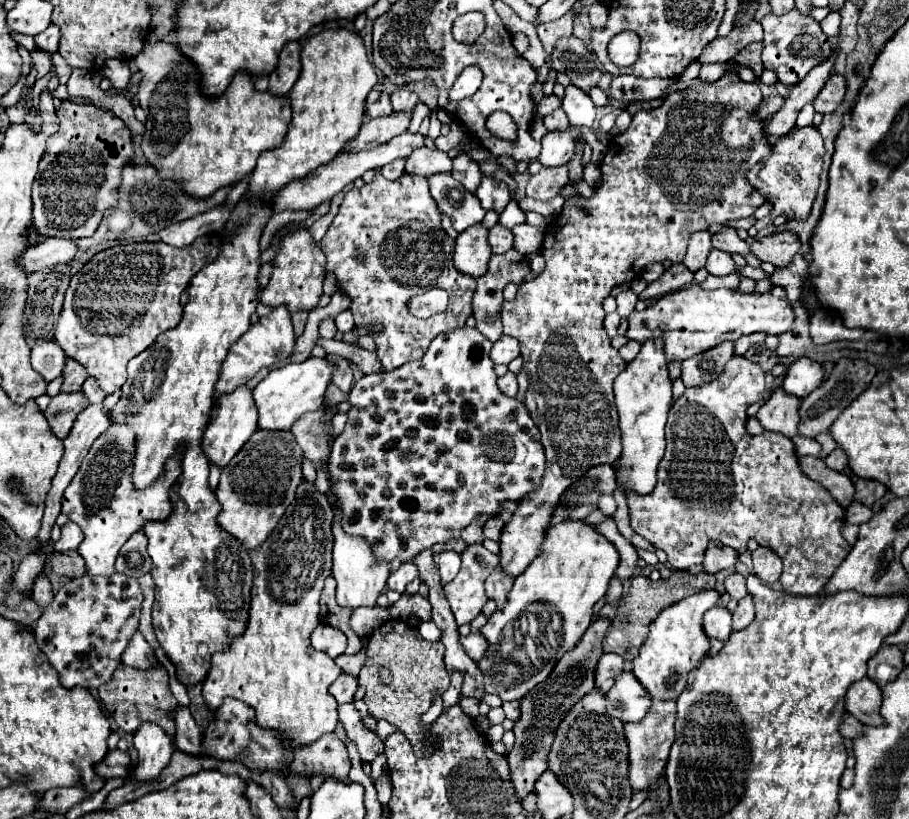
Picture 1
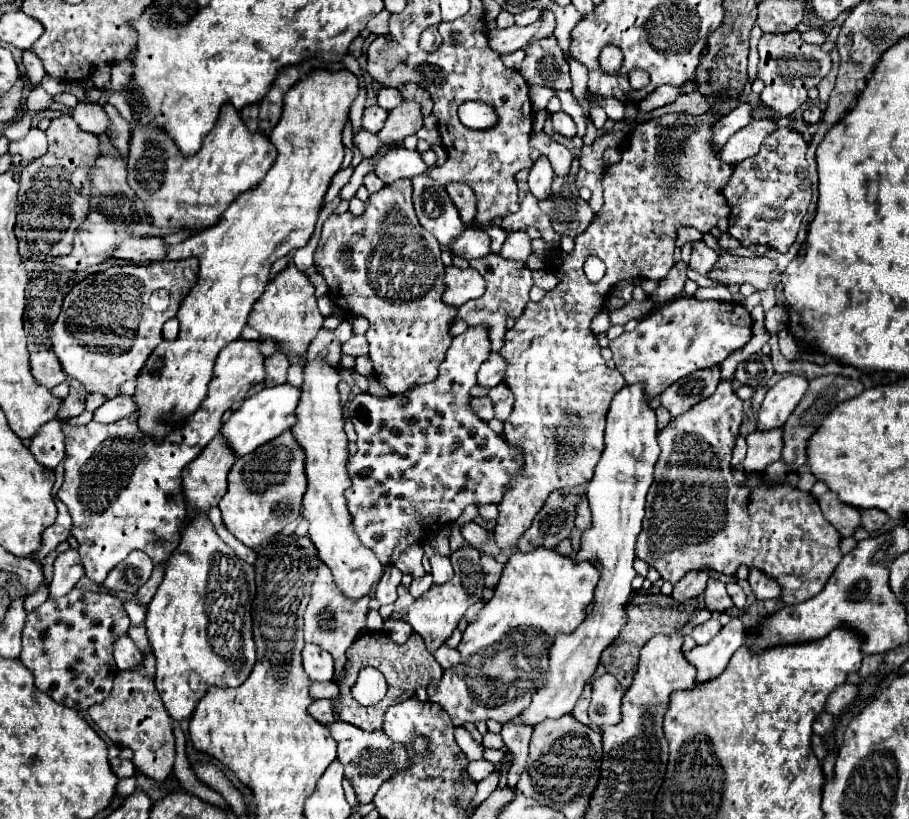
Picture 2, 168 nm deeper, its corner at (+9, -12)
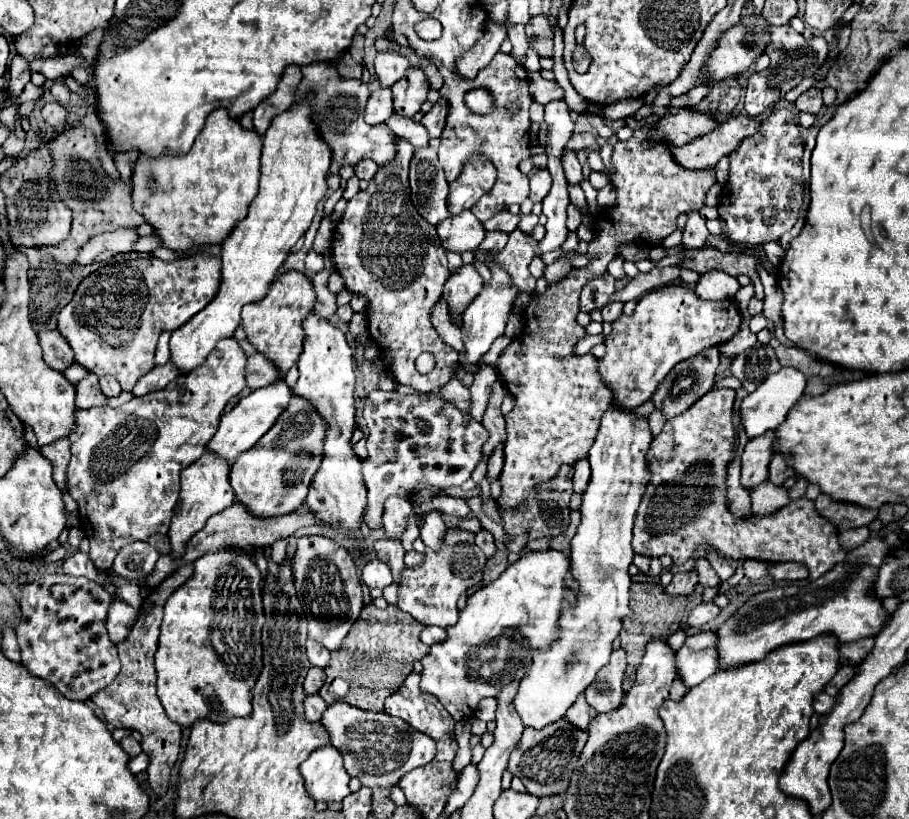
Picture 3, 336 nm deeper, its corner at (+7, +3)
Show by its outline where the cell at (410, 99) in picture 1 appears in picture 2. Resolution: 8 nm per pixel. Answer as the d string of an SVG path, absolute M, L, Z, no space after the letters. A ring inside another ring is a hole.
M381 87L377 93L377 101L385 111L391 111L401 103L401 93L395 87Z

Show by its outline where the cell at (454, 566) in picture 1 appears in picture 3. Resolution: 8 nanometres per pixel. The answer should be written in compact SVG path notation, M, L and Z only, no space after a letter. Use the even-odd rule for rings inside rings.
M427 512L423 514L423 526L421 526L421 540L425 542L427 548L431 550L441 550L443 548L443 538L445 538L445 522L439 512Z

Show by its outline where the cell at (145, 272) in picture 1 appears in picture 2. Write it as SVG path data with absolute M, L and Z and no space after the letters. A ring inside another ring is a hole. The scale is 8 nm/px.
M183 259L183 261L157 261L149 265L125 265L125 267L109 267L103 273L89 275L81 283L77 283L69 295L65 297L61 315L53 325L51 335L51 349L61 361L63 371L77 379L89 393L103 393L109 399L119 395L121 383L127 379L135 379L141 373L147 357L153 349L163 341L161 329L165 321L177 317L177 311L197 283L199 275L199 261L197 259Z

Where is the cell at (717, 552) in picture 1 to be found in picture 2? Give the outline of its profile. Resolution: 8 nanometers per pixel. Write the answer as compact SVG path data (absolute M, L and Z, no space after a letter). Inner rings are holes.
M707 569L687 573L687 575L673 587L671 597L673 597L677 603L685 603L685 601L689 601L689 599L693 599L693 597L699 597L699 595L705 591L707 579L709 579L709 571L707 571Z

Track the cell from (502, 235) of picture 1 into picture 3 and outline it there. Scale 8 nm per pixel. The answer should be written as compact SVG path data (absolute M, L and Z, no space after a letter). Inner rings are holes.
M471 210L461 212L457 216L449 216L447 220L439 222L437 232L443 248L459 254L465 250L475 250L485 236L483 224L475 218Z

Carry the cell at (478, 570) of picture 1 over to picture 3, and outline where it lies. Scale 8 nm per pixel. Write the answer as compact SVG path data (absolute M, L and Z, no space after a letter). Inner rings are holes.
M451 528L447 530L445 536L445 546L439 552L431 552L427 548L425 552L425 562L417 568L407 568L403 572L403 580L399 584L399 610L411 614L417 622L429 626L453 626L459 620L459 610L457 610L457 600L459 596L481 582L483 568L485 568L487 558L483 556L481 548L475 546L475 534L461 530L461 528Z

